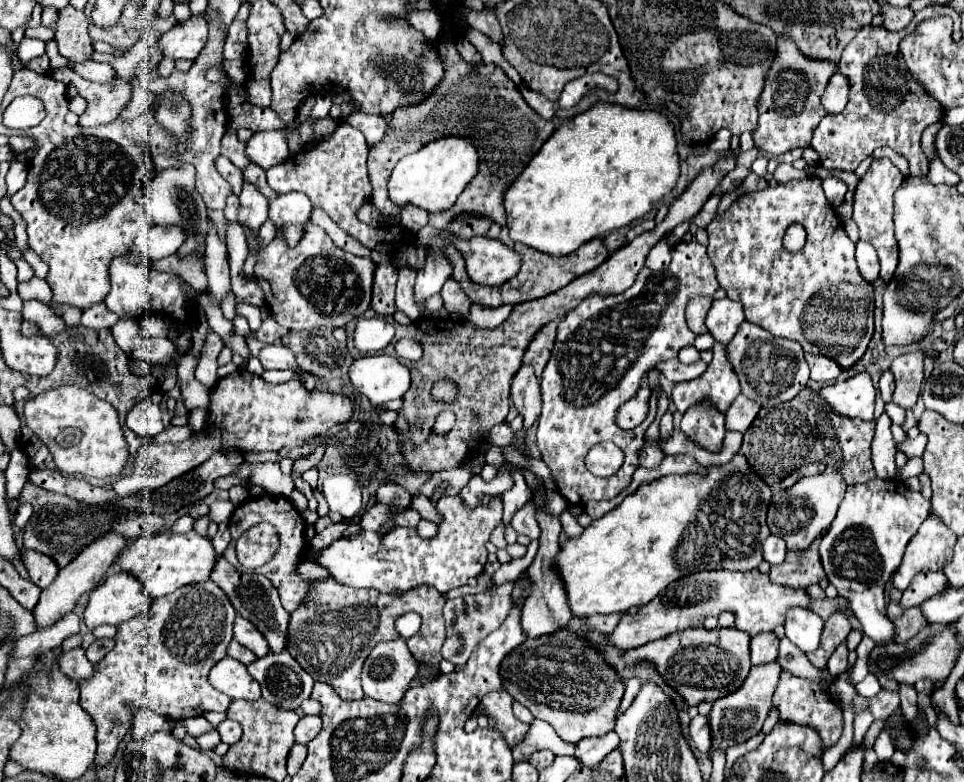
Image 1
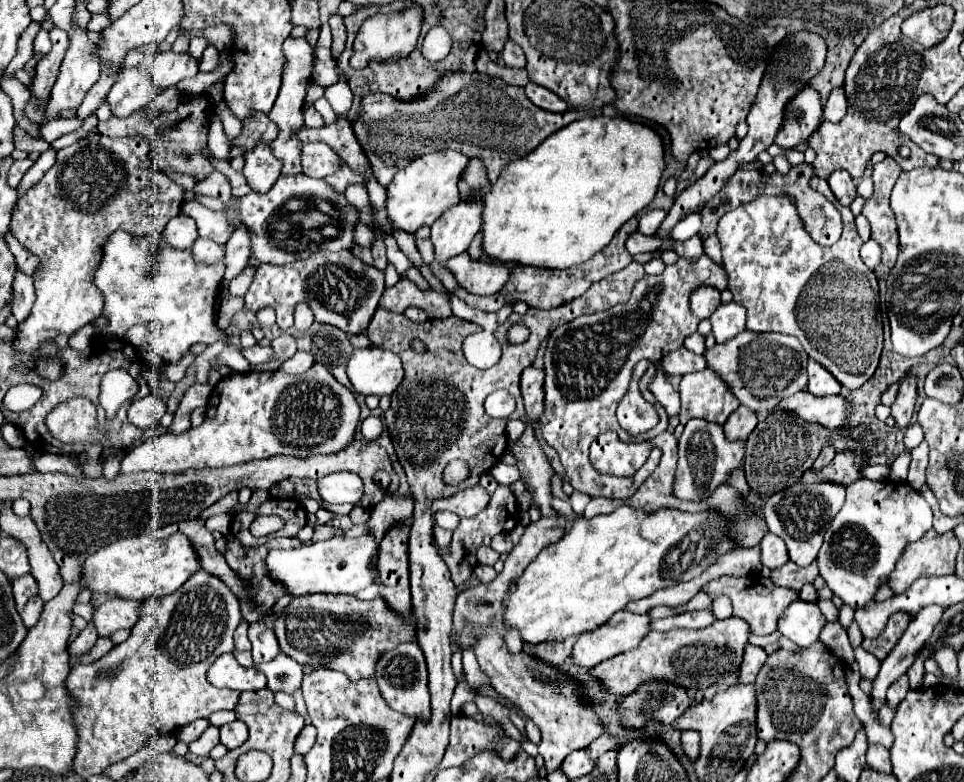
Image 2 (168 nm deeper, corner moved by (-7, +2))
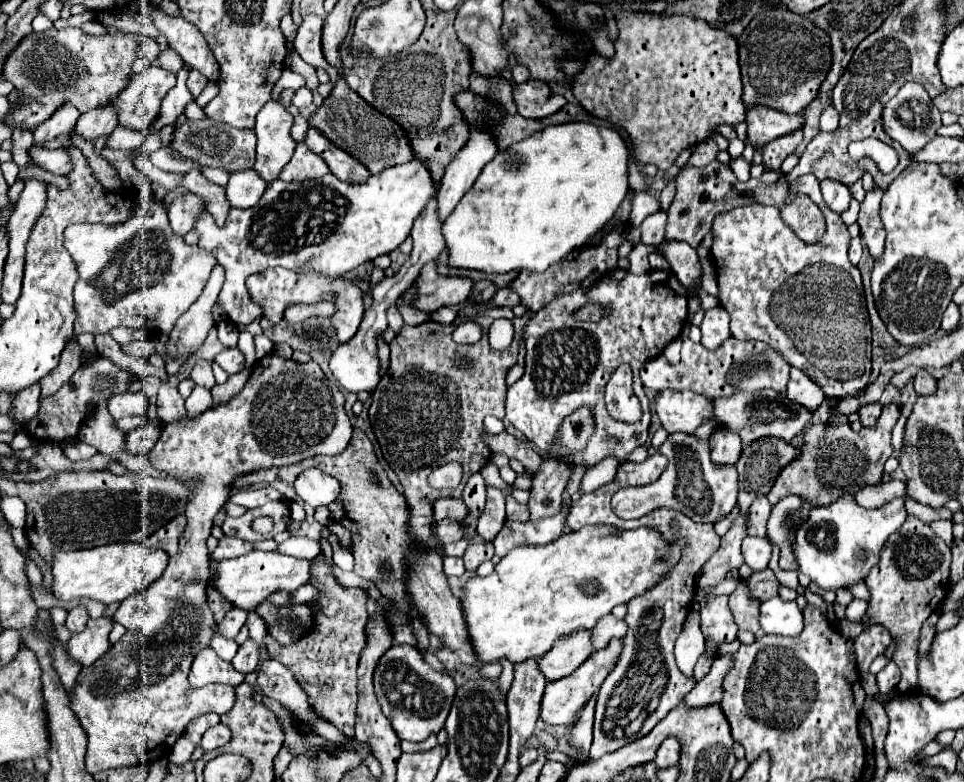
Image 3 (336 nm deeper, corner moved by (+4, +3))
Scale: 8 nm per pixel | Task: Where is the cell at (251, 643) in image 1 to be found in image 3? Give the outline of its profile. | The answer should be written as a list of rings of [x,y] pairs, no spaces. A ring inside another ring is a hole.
[[[249,638],[243,646],[239,646],[239,652],[237,652],[235,658],[231,660],[231,664],[233,664],[233,668],[235,668],[237,672],[241,672],[241,674],[251,674],[251,672],[257,670],[259,658],[261,658],[261,656],[259,656],[259,644]]]

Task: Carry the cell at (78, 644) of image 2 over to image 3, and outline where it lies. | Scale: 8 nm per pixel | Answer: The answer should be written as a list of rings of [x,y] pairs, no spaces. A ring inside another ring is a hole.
[[[79,604],[77,608],[71,608],[71,610],[69,610],[69,614],[67,614],[67,622],[65,622],[65,624],[67,624],[67,628],[69,628],[73,634],[77,634],[77,632],[85,630],[87,620],[89,620],[87,608],[85,608],[83,604]]]

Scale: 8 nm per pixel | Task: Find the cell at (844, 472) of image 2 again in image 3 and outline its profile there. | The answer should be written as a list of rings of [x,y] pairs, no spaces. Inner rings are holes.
[[[889,404],[883,408],[879,420],[871,428],[853,432],[849,424],[813,424],[803,430],[803,444],[799,456],[791,460],[777,476],[769,502],[777,504],[781,498],[795,494],[813,506],[827,506],[843,494],[855,494],[857,490],[873,484],[881,484],[883,464],[893,454],[891,428],[899,418],[899,406]]]

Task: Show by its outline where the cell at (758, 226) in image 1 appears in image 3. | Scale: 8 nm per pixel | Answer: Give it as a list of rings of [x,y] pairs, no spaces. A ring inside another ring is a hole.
[[[801,176],[797,180],[791,182],[791,188],[789,192],[793,192],[793,196],[797,194],[805,194],[809,196],[821,210],[823,210],[823,216],[825,216],[825,222],[827,222],[827,230],[823,234],[823,238],[819,238],[815,244],[805,244],[781,218],[781,212],[779,208],[775,206],[763,206],[763,204],[749,204],[745,208],[737,208],[733,212],[725,212],[725,216],[717,216],[717,220],[713,222],[713,232],[717,232],[717,240],[713,240],[713,248],[711,248],[711,254],[713,254],[713,260],[717,264],[717,284],[719,284],[719,300],[723,304],[723,308],[729,312],[731,316],[731,334],[733,338],[737,340],[761,340],[765,342],[767,346],[775,348],[783,358],[785,362],[791,366],[791,368],[799,368],[801,372],[805,372],[823,392],[827,398],[835,398],[835,400],[841,400],[845,396],[853,396],[853,398],[859,398],[861,392],[867,388],[869,384],[869,376],[871,376],[871,322],[869,322],[869,314],[867,314],[867,308],[865,308],[865,296],[863,296],[863,284],[861,284],[861,276],[859,276],[859,270],[849,262],[847,258],[847,250],[849,250],[849,232],[847,232],[847,226],[843,224],[841,216],[835,214],[833,210],[829,210],[825,206],[825,200],[821,196],[821,190],[819,190],[819,180],[815,176]]]

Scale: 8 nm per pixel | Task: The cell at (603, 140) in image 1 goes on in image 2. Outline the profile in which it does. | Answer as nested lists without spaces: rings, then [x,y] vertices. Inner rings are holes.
[[[598,115],[574,121],[560,129],[560,133],[552,133],[536,153],[514,161],[514,165],[508,165],[508,169],[500,173],[492,185],[492,193],[484,199],[484,253],[504,263],[516,261],[552,269],[584,263],[604,249],[626,221],[648,209],[660,187],[664,167],[664,141],[652,127],[622,115]]]

